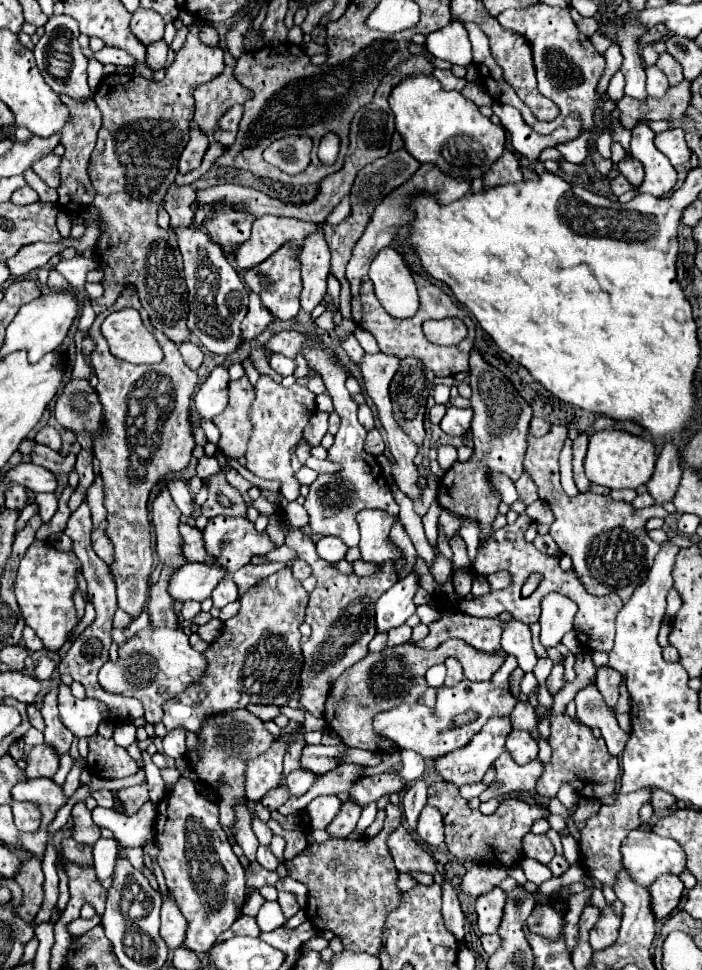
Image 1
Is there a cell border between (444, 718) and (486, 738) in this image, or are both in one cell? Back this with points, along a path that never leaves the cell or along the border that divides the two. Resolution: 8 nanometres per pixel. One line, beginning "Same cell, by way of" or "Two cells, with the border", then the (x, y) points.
Two cells, with the border (429, 763), (433, 760), (433, 757), (463, 748), (480, 732), (484, 724), (488, 723), (488, 720), (510, 717)

